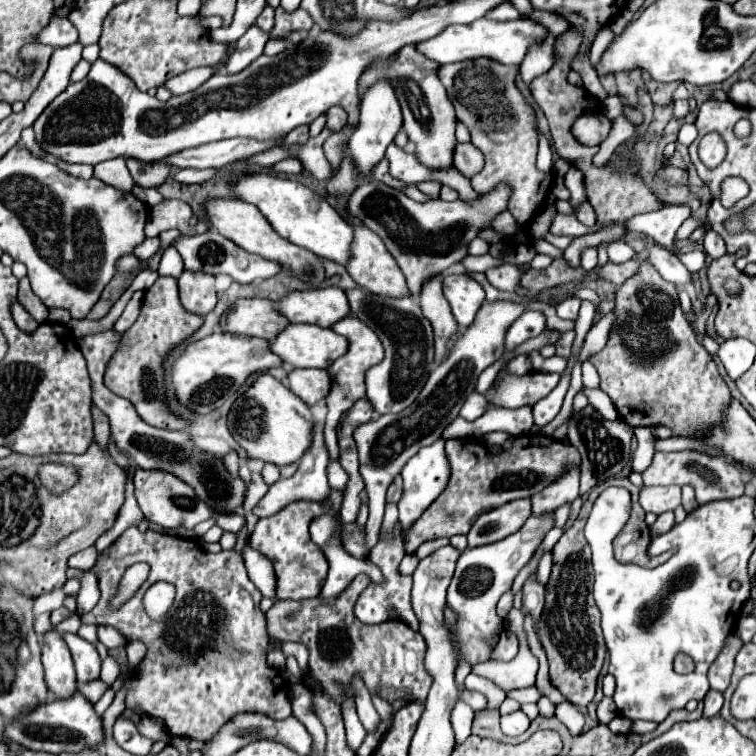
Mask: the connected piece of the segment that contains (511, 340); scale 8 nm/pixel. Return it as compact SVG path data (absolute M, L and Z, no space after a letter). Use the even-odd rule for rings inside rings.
M525 310L521 314L521 318L517 318L511 324L511 328L507 330L505 346L507 346L507 350L513 350L521 342L541 334L543 330L545 330L545 314L543 312L535 312L535 310Z

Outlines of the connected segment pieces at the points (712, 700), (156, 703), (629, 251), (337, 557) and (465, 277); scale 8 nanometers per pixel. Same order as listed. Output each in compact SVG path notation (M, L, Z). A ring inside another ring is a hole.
M711 690L703 702L705 702L705 712L703 712L703 714L705 714L705 716L713 716L713 714L717 714L717 712L721 710L721 706L723 706L723 694L717 692L717 690Z
M129 526L99 554L91 572L99 580L101 600L89 614L81 616L81 620L85 624L109 624L117 628L127 642L143 640L147 644L147 656L139 664L139 672L135 668L129 676L133 682L125 700L127 708L141 708L147 716L163 718L171 736L193 740L211 740L231 718L243 712L259 712L273 720L291 716L287 680L265 662L265 648L269 644L265 614L255 606L251 594L233 580L235 576L245 576L241 554L235 554L235 550L207 554L195 540L153 530L141 532L137 526ZM135 562L147 562L151 566L147 580L123 606L111 608L125 570ZM159 580L171 582L177 588L177 600L167 620L153 622L143 610L143 594ZM193 636L195 654L175 644L179 638ZM183 660L195 660L195 678L181 676L179 664Z
M613 241L608 244L607 248L609 260L615 264L620 264L631 259L635 251L630 247L626 247L626 243L622 241Z
M335 528L335 534L329 538L329 542L325 546L321 546L321 550L329 562L329 574L327 574L325 586L321 590L321 598L327 598L327 600L337 598L341 592L345 592L349 588L353 578L361 572L369 574L373 578L373 582L377 584L384 582L381 570L375 568L369 560L357 560L349 552L345 552L337 528Z
M453 274L443 278L443 294L451 304L453 316L461 328L471 326L479 306L485 302L485 290L469 274Z

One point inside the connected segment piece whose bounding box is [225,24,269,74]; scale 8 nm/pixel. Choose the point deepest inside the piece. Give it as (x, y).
(250, 46)

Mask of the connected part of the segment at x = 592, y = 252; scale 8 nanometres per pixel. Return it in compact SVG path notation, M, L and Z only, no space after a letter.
M587 248L587 250L583 250L581 268L583 268L585 272L591 272L595 266L597 266L597 248Z

